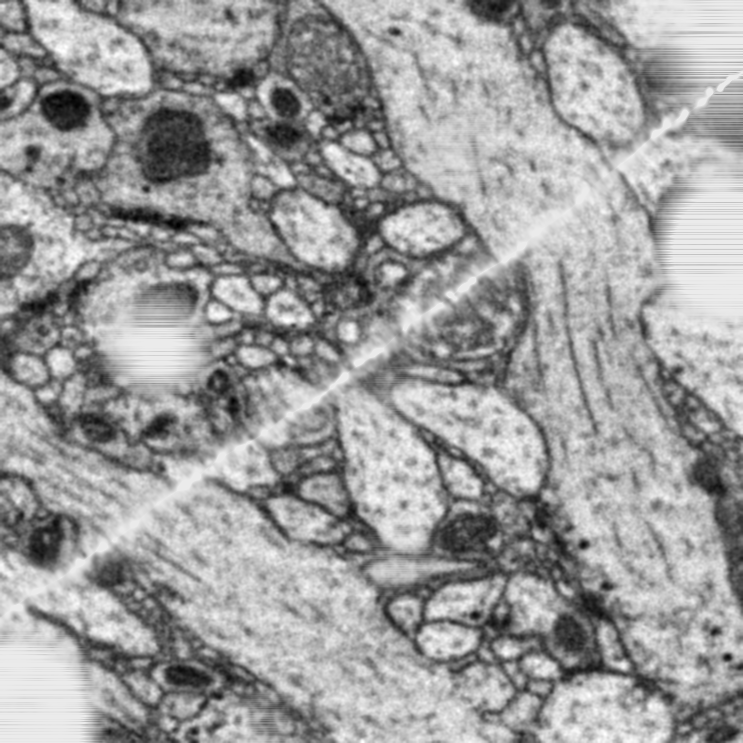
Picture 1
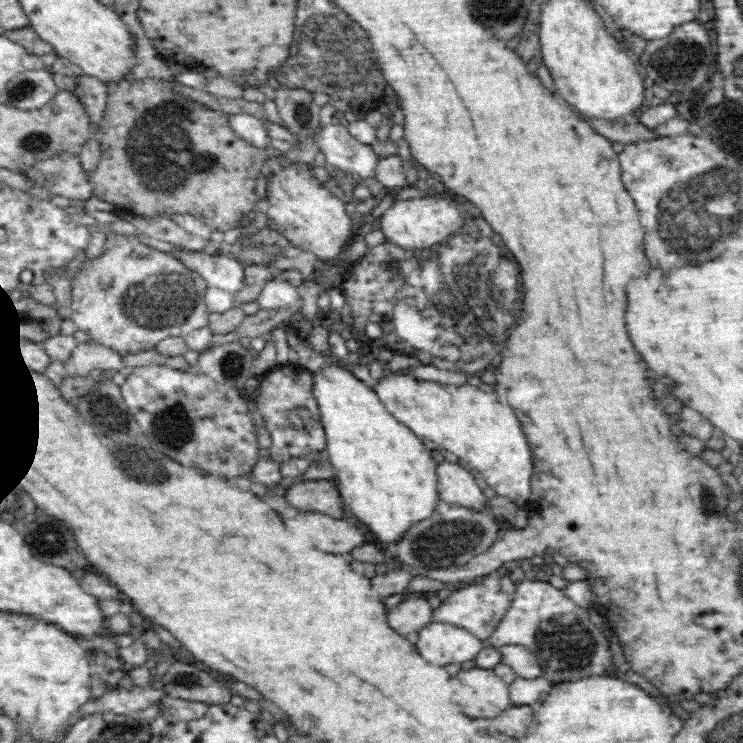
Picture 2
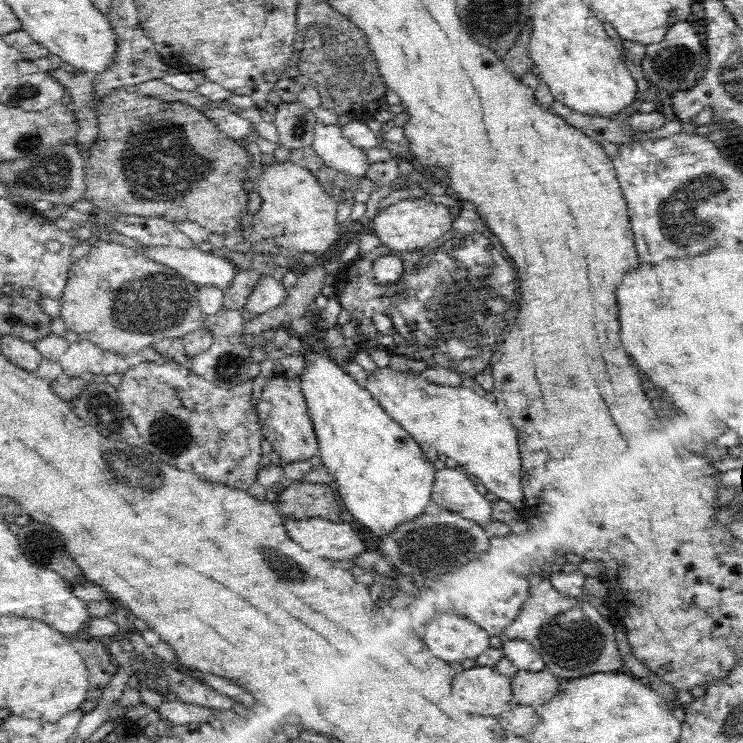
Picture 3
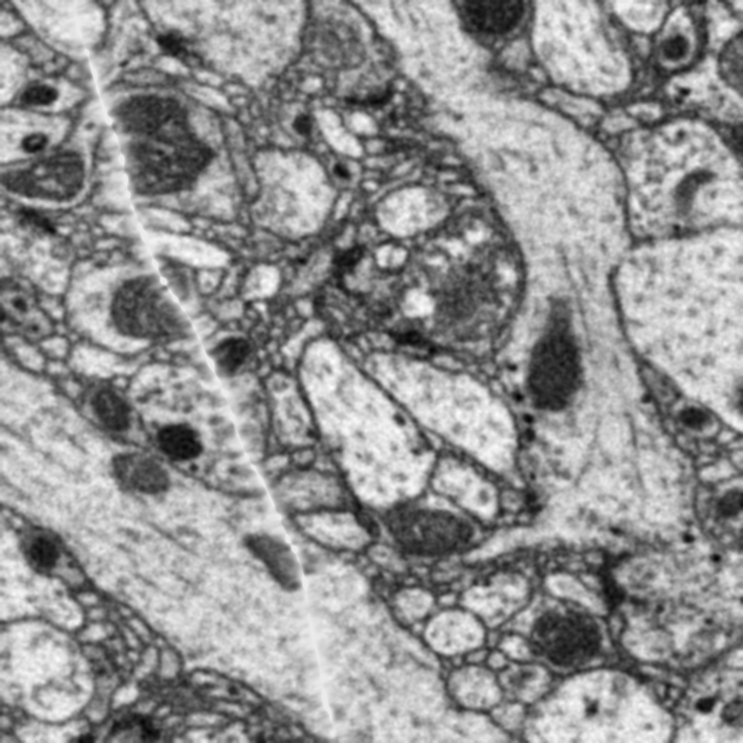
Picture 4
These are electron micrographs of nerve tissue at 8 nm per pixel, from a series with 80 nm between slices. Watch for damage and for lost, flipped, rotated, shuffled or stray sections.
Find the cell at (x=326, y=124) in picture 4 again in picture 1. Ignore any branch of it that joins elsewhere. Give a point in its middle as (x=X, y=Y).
(x=355, y=170)

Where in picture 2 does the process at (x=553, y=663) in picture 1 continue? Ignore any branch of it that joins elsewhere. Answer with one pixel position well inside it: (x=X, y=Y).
(x=523, y=662)

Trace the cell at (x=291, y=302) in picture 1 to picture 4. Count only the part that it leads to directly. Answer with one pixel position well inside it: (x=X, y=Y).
(x=262, y=282)

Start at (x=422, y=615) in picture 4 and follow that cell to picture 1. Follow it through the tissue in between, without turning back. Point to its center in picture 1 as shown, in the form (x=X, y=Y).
(x=406, y=611)

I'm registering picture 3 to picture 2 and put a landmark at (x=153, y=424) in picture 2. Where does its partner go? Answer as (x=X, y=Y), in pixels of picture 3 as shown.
(x=148, y=428)

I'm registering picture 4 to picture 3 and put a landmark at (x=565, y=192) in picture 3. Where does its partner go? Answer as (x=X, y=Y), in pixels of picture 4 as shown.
(x=567, y=180)

